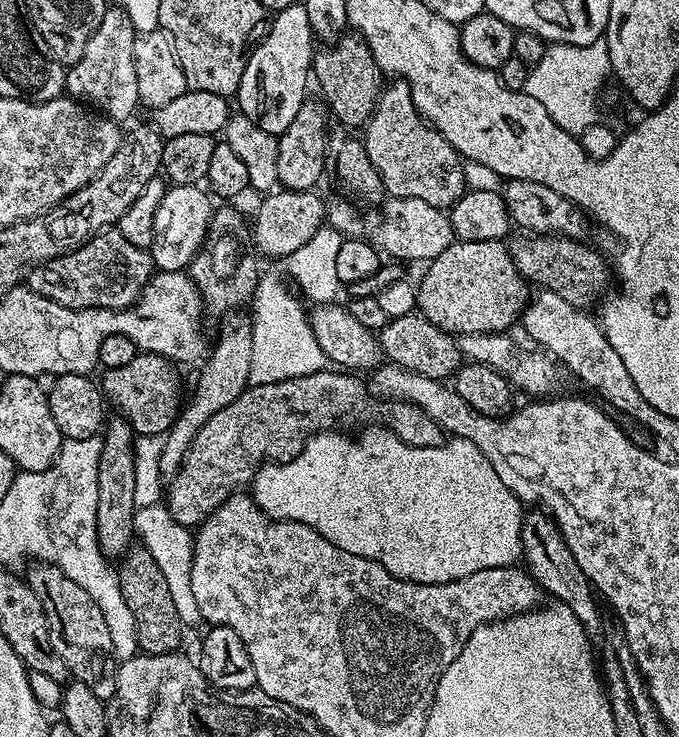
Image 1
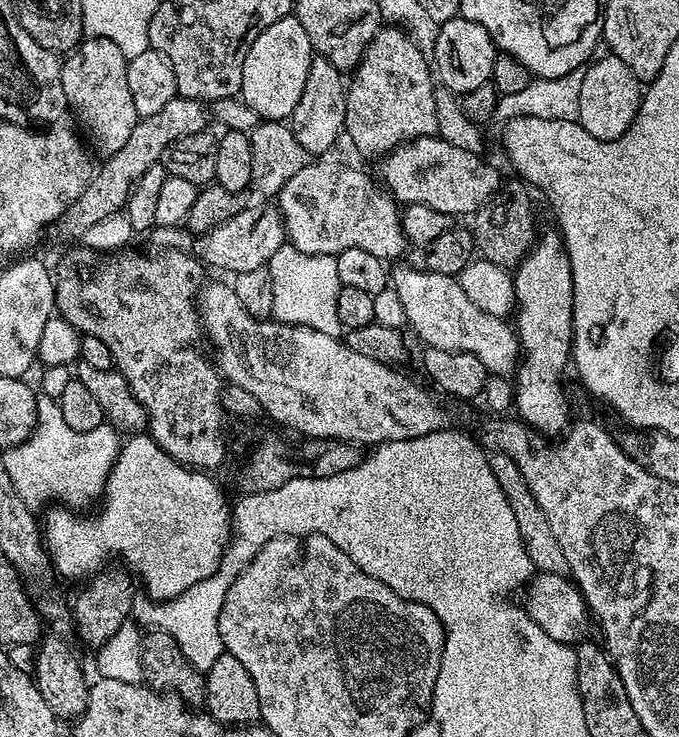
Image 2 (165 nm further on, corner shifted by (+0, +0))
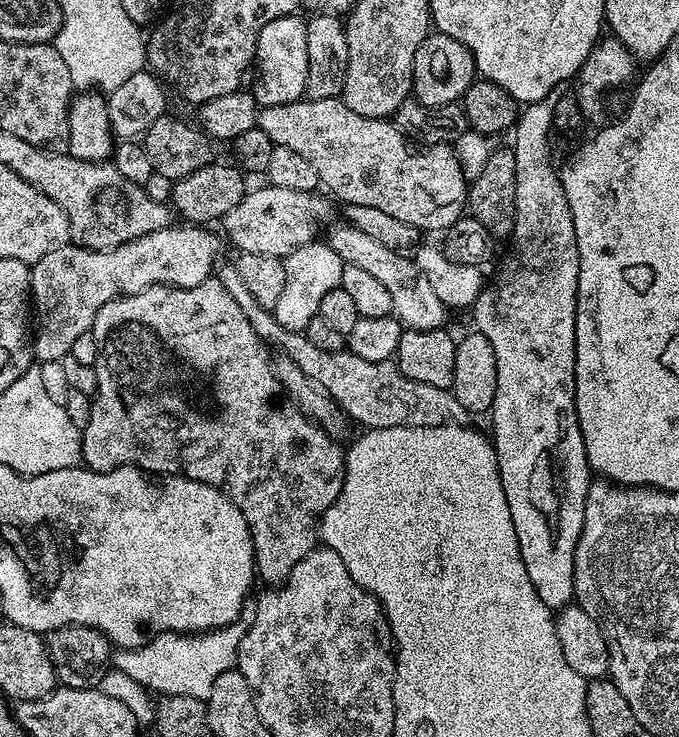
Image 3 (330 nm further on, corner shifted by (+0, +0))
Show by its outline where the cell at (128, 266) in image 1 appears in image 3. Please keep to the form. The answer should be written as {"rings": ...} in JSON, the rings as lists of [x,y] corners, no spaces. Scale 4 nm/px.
{"rings":[[[209,278],[198,286],[174,288],[167,284],[156,284],[144,292],[119,296],[116,300],[106,302],[92,323],[92,337],[98,346],[100,356],[94,365],[96,370],[96,390],[92,400],[90,418],[82,429],[80,437],[80,459],[83,467],[94,472],[109,472],[115,468],[141,468],[149,474],[166,476],[185,476],[203,484],[209,484],[225,492],[242,510],[242,518],[246,518],[246,526],[252,535],[252,553],[256,559],[256,570],[259,579],[264,579],[268,586],[279,586],[287,580],[290,570],[306,558],[318,544],[318,525],[320,517],[338,498],[344,485],[345,449],[340,448],[341,441],[333,438],[319,424],[304,415],[295,404],[282,395],[280,380],[276,376],[273,357],[268,357],[265,343],[254,334],[250,322],[246,322],[246,314],[238,310],[238,302],[230,298],[230,290],[222,286],[219,278]]]}

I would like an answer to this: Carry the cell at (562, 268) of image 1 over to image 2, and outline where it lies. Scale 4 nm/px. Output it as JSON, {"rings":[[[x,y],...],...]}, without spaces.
{"rings":[[[519,179],[505,183],[474,213],[470,220],[470,231],[474,248],[483,259],[494,262],[494,266],[514,270],[524,260],[524,256],[536,243],[538,227],[532,213],[529,189]]]}

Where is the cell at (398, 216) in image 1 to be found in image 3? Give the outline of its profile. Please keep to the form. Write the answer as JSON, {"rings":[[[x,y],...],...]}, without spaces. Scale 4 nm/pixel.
{"rings":[[[263,186],[264,188],[256,188],[253,190],[245,191],[244,197],[242,198],[242,202],[238,202],[238,206],[234,206],[233,208],[227,209],[225,211],[223,217],[222,217],[222,223],[224,223],[224,232],[223,235],[226,237],[228,235],[228,240],[230,243],[233,244],[234,247],[236,247],[236,250],[239,250],[240,252],[249,252],[250,254],[270,254],[271,256],[278,256],[278,257],[286,257],[289,256],[292,251],[295,250],[295,248],[301,248],[303,244],[311,244],[313,241],[317,239],[316,231],[321,228],[322,225],[329,219],[327,218],[328,215],[331,214],[332,208],[330,205],[327,204],[326,201],[323,200],[322,197],[320,197],[321,193],[319,191],[315,192],[303,192],[302,190],[282,190],[281,188],[274,188],[271,186]]]}

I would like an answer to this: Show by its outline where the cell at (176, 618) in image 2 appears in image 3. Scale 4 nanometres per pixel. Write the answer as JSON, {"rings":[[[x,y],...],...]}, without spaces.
{"rings":[[[237,622],[228,624],[225,628],[208,629],[205,633],[160,632],[154,637],[149,637],[147,643],[140,647],[115,649],[110,662],[115,671],[129,675],[130,678],[153,693],[198,697],[206,700],[215,679],[220,674],[229,672],[235,667],[238,646],[245,636],[245,630],[246,626]]]}

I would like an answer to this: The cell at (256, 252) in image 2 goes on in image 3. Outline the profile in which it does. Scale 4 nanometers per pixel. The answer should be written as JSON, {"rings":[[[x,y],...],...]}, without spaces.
{"rings":[[[173,223],[110,250],[90,250],[69,242],[58,250],[50,250],[50,254],[42,254],[31,265],[29,278],[30,304],[34,309],[31,350],[35,359],[63,361],[71,353],[74,342],[92,331],[98,310],[119,296],[138,294],[156,284],[189,288],[209,279],[217,267],[221,237],[204,228],[195,228],[192,225],[195,223],[184,223],[188,224]]]}

